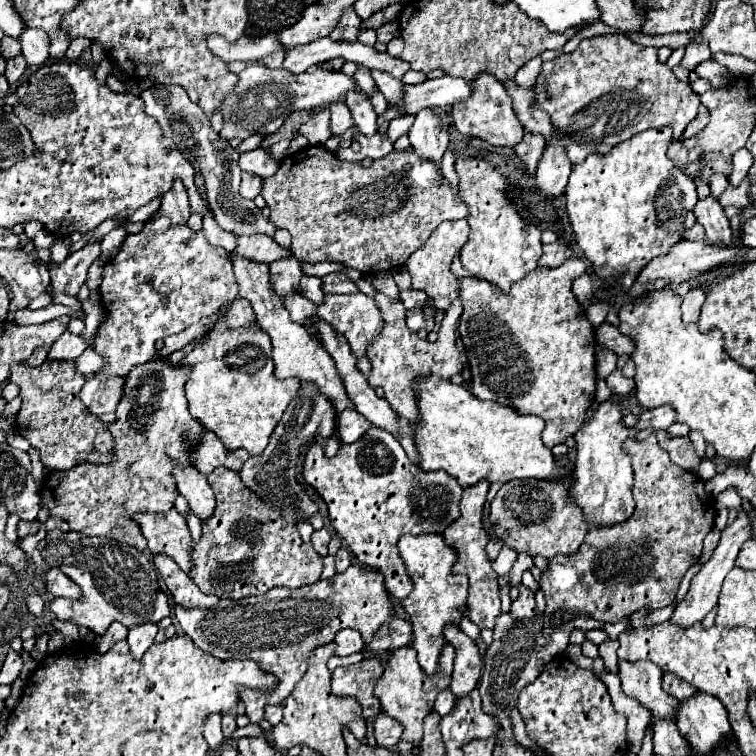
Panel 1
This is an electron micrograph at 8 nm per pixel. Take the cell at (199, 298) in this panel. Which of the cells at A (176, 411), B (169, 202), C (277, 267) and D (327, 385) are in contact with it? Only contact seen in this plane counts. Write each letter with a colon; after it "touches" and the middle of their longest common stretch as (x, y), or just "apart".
A: touches (139, 364)
B: touches (169, 220)
C: apart
D: touches (234, 276)

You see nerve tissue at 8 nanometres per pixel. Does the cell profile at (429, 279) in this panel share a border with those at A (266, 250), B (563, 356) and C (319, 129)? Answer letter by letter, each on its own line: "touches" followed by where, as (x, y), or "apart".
A: apart
B: touches (458, 287)
C: apart

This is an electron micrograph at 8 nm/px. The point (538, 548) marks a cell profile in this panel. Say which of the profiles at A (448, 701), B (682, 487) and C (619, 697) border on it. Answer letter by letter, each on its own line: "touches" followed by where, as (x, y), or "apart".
A: apart
B: touches (573, 552)
C: apart

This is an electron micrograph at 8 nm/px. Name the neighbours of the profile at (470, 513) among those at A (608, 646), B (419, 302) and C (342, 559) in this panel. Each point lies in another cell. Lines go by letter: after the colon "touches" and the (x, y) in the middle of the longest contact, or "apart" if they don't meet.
A: apart
B: apart
C: apart

